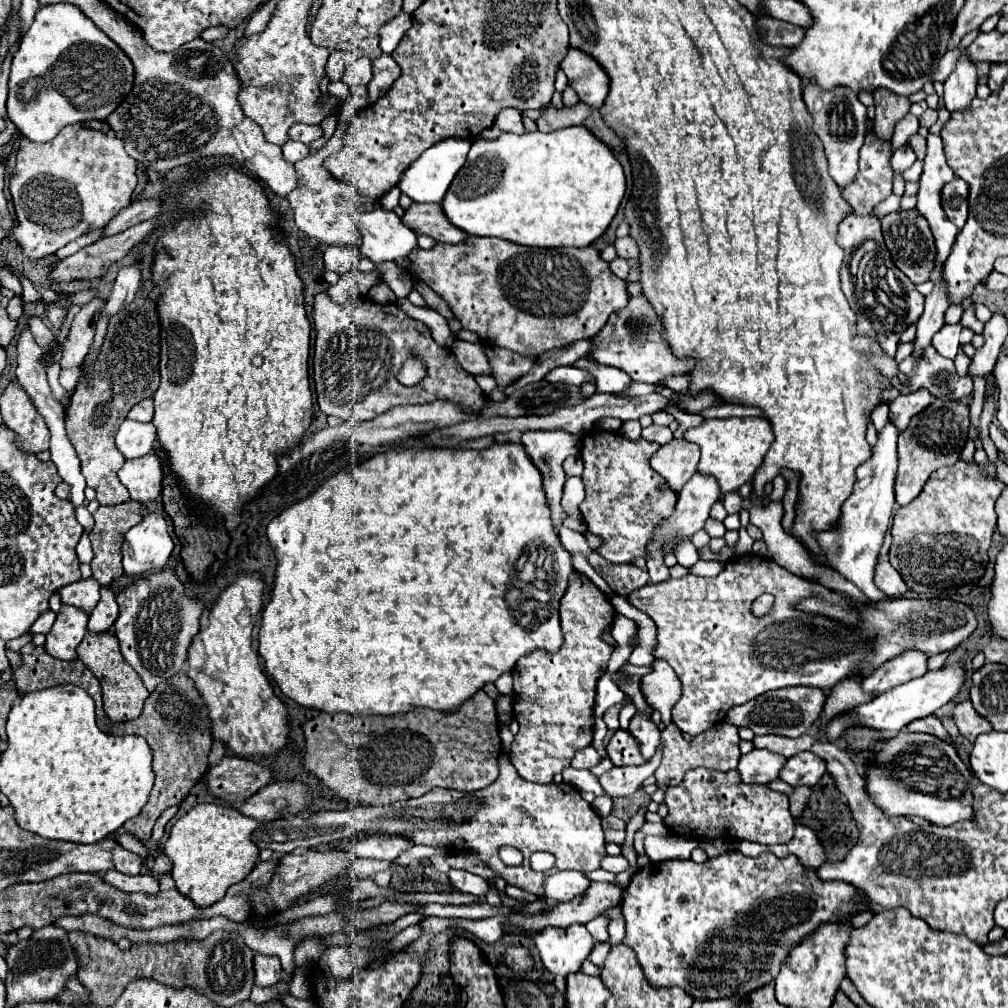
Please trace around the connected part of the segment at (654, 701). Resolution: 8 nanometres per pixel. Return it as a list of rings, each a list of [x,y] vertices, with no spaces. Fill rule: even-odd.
[[[654,661],[652,663],[654,671],[650,671],[648,675],[642,677],[642,693],[646,697],[646,701],[660,711],[662,715],[662,723],[668,725],[670,719],[670,711],[674,707],[674,703],[680,699],[682,695],[682,685],[676,677],[676,673],[672,671],[672,667],[666,661]]]

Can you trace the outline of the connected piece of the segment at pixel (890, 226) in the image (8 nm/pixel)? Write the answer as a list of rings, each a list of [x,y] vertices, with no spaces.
[[[896,211],[882,217],[880,225],[882,225],[884,241],[892,255],[894,265],[916,285],[928,281],[930,269],[934,269],[934,239],[932,239],[928,221],[916,211]]]

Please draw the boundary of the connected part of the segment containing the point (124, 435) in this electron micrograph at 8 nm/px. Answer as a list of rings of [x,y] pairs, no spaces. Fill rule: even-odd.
[[[122,421],[118,433],[116,433],[116,447],[126,459],[142,457],[152,451],[156,441],[156,429],[152,423],[140,423],[140,421]]]

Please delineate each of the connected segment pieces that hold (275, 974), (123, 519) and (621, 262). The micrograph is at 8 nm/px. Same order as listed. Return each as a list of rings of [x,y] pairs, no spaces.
[[[254,955],[254,985],[272,987],[280,981],[280,959],[274,955]]]
[[[126,501],[126,503],[120,503],[120,505],[114,505],[114,507],[100,507],[96,513],[94,513],[94,529],[90,531],[90,541],[92,541],[92,549],[96,553],[96,557],[92,559],[90,567],[92,567],[92,577],[100,583],[100,585],[110,585],[114,579],[118,579],[124,569],[122,569],[122,553],[120,553],[120,547],[122,547],[122,537],[126,533],[126,529],[134,527],[142,517],[142,507],[140,503],[134,503],[134,501]]]
[[[616,257],[616,259],[612,259],[608,265],[610,265],[610,271],[612,271],[616,277],[626,279],[626,275],[628,275],[628,271],[630,271],[630,265],[628,265],[628,261],[626,261],[626,259]]]

